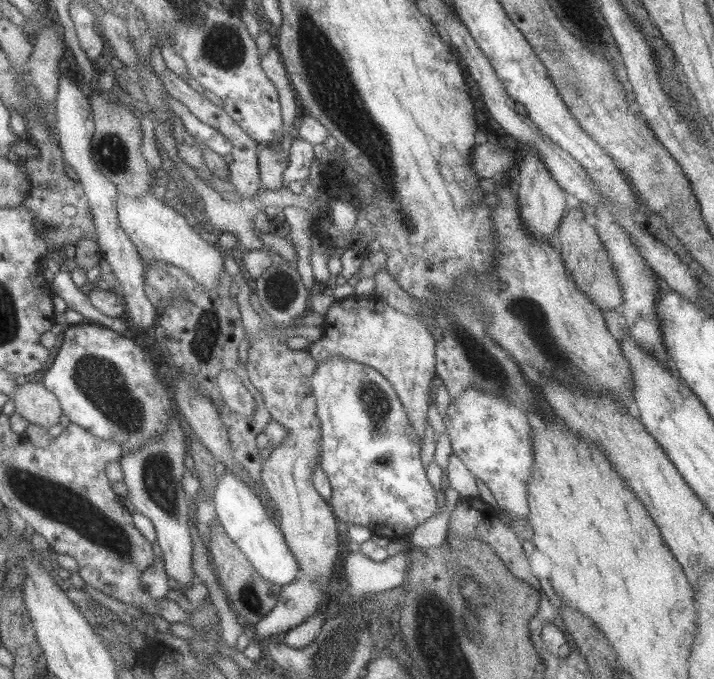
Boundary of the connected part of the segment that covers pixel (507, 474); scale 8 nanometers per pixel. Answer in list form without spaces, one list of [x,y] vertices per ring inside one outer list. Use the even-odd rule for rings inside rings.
[[[472,387],[462,392],[456,401],[452,400],[442,418],[453,452],[464,461],[472,476],[491,490],[498,510],[509,512],[513,518],[529,519],[528,489],[534,455],[533,429],[526,413],[502,396]]]

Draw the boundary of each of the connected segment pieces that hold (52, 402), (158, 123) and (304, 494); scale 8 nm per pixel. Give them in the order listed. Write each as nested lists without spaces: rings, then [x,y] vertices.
[[[27,381],[17,385],[12,396],[16,404],[16,413],[29,423],[50,429],[60,423],[63,411],[57,396],[42,383]]]
[[[126,91],[124,92],[124,94],[121,95],[119,102],[129,107],[136,117],[142,118],[143,116],[146,116],[154,122],[155,124],[154,134],[158,139],[158,142],[162,143],[167,154],[169,155],[171,160],[175,163],[175,166],[178,168],[180,174],[182,175],[182,178],[186,178],[186,182],[192,184],[194,190],[196,190],[196,192],[198,192],[198,194],[200,194],[201,196],[202,200],[201,211],[203,211],[203,217],[204,217],[203,225],[206,225],[208,222],[212,224],[212,226],[215,228],[214,232],[216,235],[225,232],[231,232],[237,236],[239,244],[241,244],[248,251],[266,249],[266,247],[263,245],[263,242],[259,239],[258,234],[252,230],[253,218],[259,212],[261,212],[263,208],[266,208],[266,206],[279,205],[283,208],[286,208],[287,206],[301,206],[302,208],[309,210],[313,214],[314,220],[316,220],[316,218],[320,216],[321,212],[312,207],[310,199],[300,199],[298,195],[292,193],[292,191],[290,191],[290,189],[288,189],[287,187],[282,187],[276,190],[260,189],[255,194],[255,197],[252,198],[243,197],[243,199],[240,200],[239,202],[225,200],[220,196],[218,191],[215,191],[212,187],[210,187],[210,185],[208,185],[208,183],[204,183],[204,181],[202,181],[202,179],[200,179],[200,177],[196,175],[196,171],[194,171],[192,167],[188,166],[188,164],[186,164],[178,156],[177,152],[178,143],[172,136],[171,129],[167,126],[167,122],[165,120],[164,121],[161,120],[160,117],[156,116],[154,112],[143,113],[135,105],[133,105],[133,102],[130,99],[130,94],[127,93]]]
[[[244,273],[236,275],[234,280],[239,291],[236,303],[242,314],[246,337],[250,339],[245,370],[250,382],[258,389],[271,419],[288,430],[280,444],[264,452],[261,470],[263,486],[279,510],[278,524],[290,552],[300,565],[301,575],[313,581],[320,579],[328,586],[339,544],[336,531],[338,520],[329,501],[320,496],[313,485],[313,474],[321,459],[321,440],[324,437],[312,386],[312,377],[319,361],[312,358],[308,350],[290,350],[288,344],[280,342],[277,335],[268,334],[260,316],[250,304],[252,282]]]

